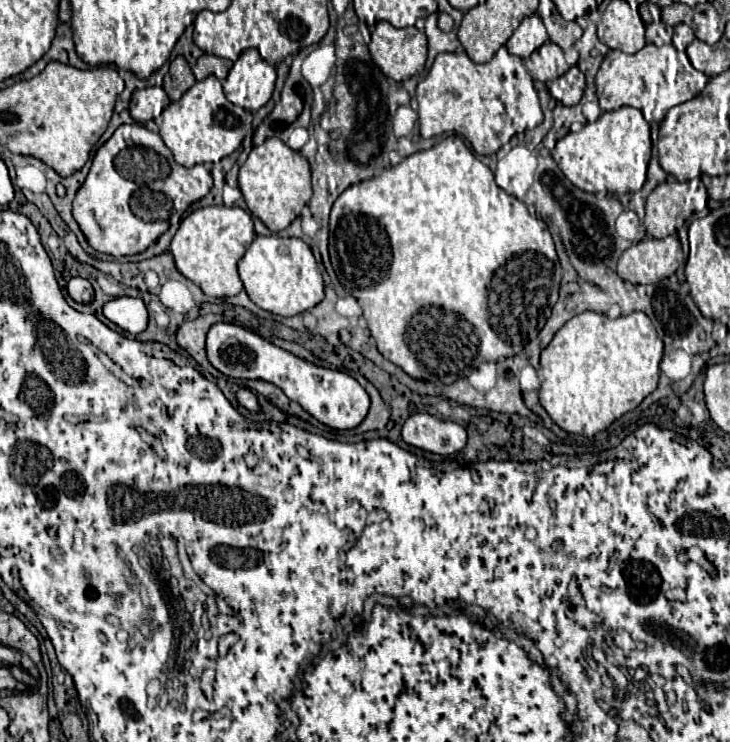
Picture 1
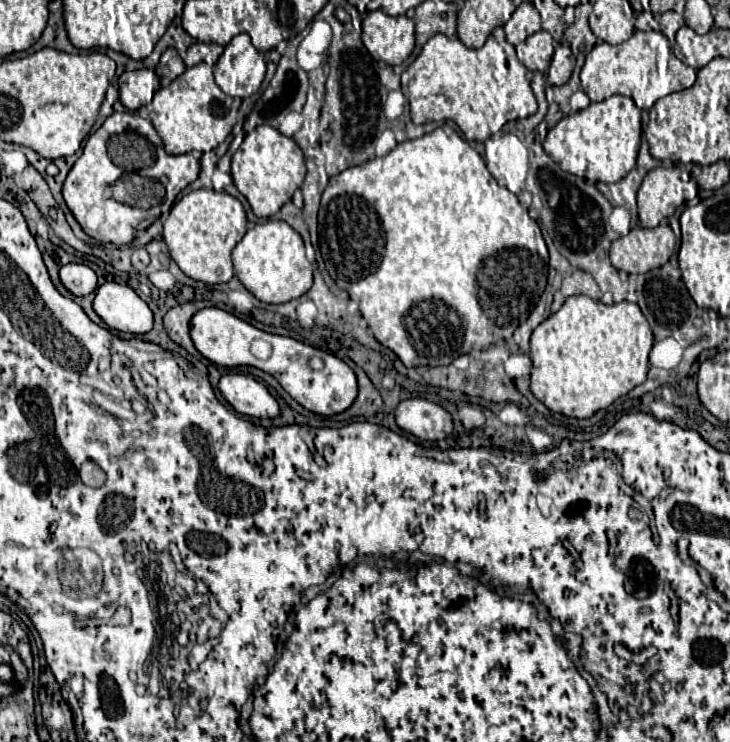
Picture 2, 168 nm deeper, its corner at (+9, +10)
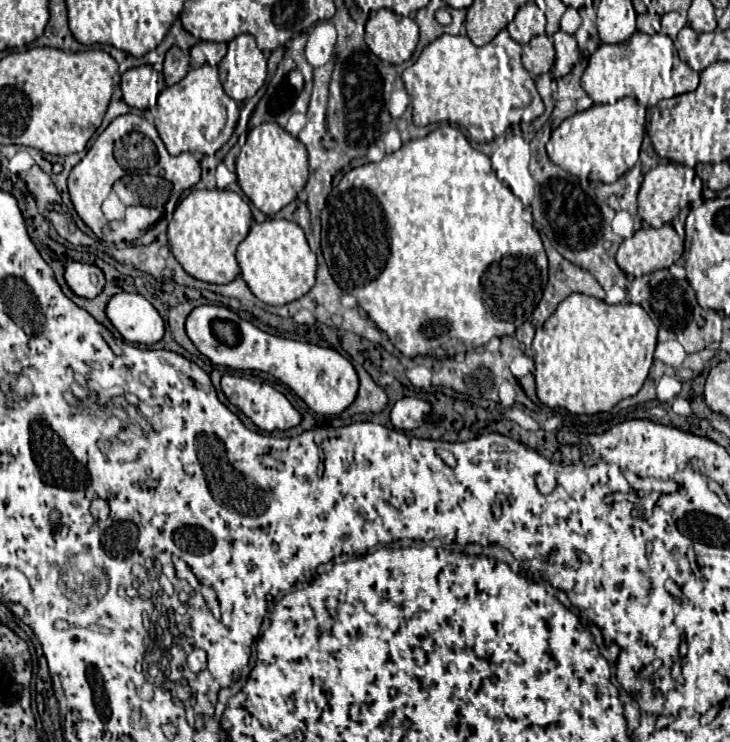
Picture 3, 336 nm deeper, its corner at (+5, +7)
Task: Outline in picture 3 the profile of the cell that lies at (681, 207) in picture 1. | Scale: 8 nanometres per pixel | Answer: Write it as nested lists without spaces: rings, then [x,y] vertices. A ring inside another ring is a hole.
[[[666,163],[650,169],[644,175],[644,183],[638,193],[638,215],[652,227],[662,227],[670,223],[681,209],[702,199],[703,182],[692,168],[680,163]]]

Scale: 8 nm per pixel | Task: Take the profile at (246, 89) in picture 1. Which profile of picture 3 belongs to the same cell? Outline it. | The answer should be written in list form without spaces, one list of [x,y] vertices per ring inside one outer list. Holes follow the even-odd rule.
[[[240,35],[234,41],[228,43],[228,53],[218,65],[220,71],[220,81],[224,85],[224,91],[228,97],[234,101],[244,101],[256,95],[256,91],[264,85],[266,81],[266,57],[264,53],[256,47],[256,41],[252,35]]]

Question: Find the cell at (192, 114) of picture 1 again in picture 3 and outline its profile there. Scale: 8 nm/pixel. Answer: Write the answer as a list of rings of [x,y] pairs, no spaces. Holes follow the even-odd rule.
[[[208,65],[190,69],[180,83],[166,87],[157,99],[156,108],[158,115],[154,117],[154,125],[170,155],[184,151],[214,155],[232,137],[240,115],[236,101],[224,93],[218,71]]]

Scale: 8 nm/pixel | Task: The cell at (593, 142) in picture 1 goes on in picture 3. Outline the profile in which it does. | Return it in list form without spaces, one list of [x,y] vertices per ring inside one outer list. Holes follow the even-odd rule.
[[[624,97],[614,105],[592,105],[590,109],[568,117],[552,131],[546,151],[558,167],[564,167],[564,171],[576,177],[584,177],[594,183],[614,183],[636,165],[644,129],[646,107],[638,105],[636,99]]]

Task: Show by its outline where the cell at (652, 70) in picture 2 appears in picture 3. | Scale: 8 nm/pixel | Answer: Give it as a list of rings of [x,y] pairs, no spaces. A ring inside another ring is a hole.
[[[636,31],[628,41],[618,45],[602,43],[590,55],[588,67],[582,75],[582,87],[594,103],[614,103],[622,97],[632,97],[646,105],[647,116],[648,109],[658,101],[694,91],[698,87],[698,73],[679,59],[668,35],[646,35]]]

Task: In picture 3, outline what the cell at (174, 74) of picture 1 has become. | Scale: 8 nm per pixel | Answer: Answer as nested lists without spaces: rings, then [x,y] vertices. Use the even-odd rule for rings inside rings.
[[[172,47],[166,53],[166,59],[164,59],[164,79],[166,79],[166,85],[176,85],[180,79],[186,77],[186,73],[190,69],[188,61],[190,61],[188,53],[184,53],[180,47]]]

